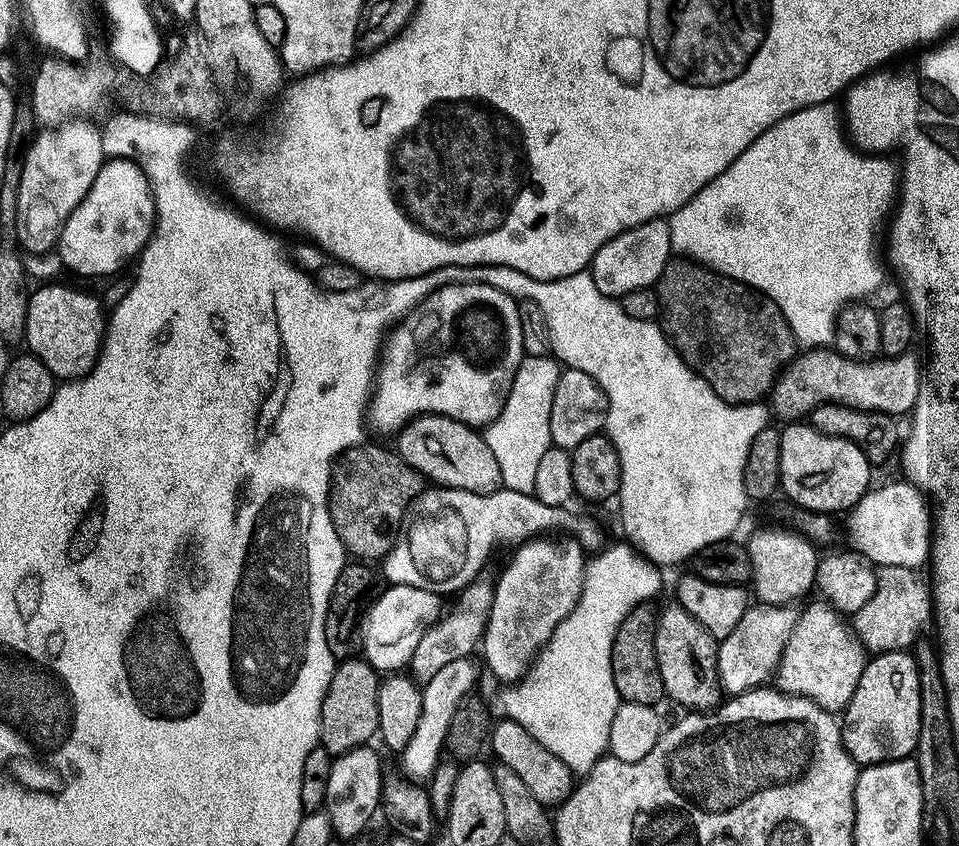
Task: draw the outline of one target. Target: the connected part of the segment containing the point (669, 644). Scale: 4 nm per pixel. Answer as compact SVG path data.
M672 602L669 608L658 612L654 633L656 669L669 701L677 700L678 703L685 704L685 709L688 710L712 710L717 707L722 696L716 675L717 647L716 637L709 634L679 603Z

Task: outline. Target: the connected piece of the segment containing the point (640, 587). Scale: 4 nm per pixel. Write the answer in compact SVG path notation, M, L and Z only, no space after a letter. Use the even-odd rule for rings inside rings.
M609 543L593 555L597 555L593 560L591 557L584 569L584 585L573 612L554 630L548 644L537 653L525 675L517 683L505 687L500 696L503 715L528 728L537 742L564 762L573 774L586 774L608 752L610 726L622 702L612 673L614 634L632 609L647 601L644 599L660 588L661 569L645 560L631 544L619 543Z

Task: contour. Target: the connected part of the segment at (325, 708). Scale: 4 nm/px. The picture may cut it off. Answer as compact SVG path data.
M349 658L341 660L336 665L336 669L332 671L330 678L330 686L324 695L322 702L322 710L320 711L320 743L319 747L324 748L333 758L349 752L355 748L365 747L369 743L368 740L379 733L379 710L378 696L381 684L381 677L376 669L368 665L367 660L363 658Z

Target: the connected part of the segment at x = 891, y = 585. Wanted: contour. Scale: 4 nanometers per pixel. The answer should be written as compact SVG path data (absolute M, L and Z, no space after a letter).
M886 566L878 572L873 597L850 620L850 627L869 653L902 652L921 639L920 631L929 627L934 616L932 590L925 573L915 568Z

